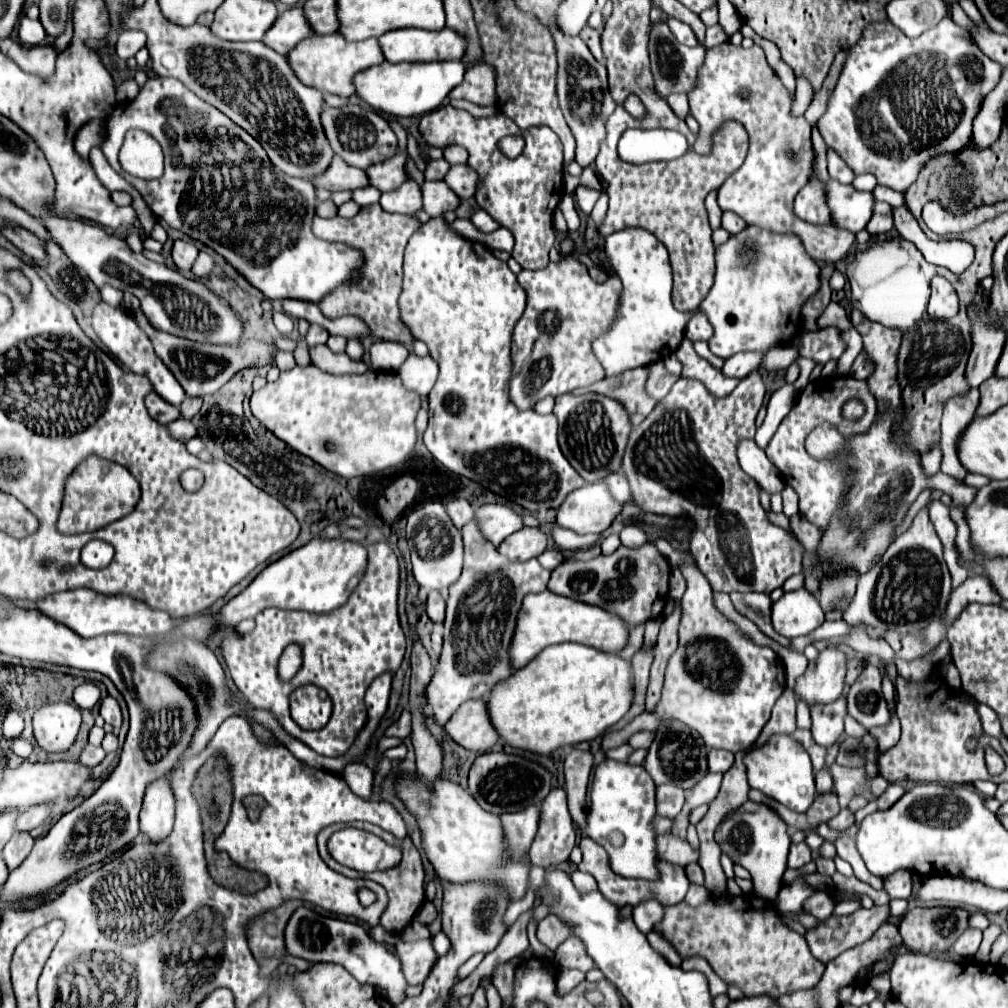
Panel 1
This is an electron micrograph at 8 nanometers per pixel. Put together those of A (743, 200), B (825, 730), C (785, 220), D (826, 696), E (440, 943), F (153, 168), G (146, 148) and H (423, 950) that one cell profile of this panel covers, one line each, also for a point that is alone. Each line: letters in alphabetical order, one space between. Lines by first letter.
A C
B
D
E
F G
H

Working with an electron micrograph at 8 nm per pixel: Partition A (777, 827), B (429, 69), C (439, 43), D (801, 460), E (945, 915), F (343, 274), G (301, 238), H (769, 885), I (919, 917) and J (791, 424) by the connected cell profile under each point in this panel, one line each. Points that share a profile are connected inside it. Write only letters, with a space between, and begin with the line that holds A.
A H
B
C
D J
E I
F G

